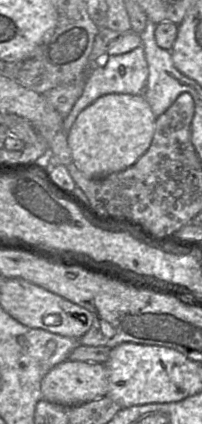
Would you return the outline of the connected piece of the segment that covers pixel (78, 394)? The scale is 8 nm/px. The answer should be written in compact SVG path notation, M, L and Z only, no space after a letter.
M66 360L43 377L41 392L46 401L74 406L106 396L108 385L104 364Z

